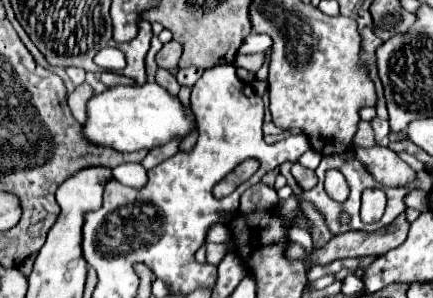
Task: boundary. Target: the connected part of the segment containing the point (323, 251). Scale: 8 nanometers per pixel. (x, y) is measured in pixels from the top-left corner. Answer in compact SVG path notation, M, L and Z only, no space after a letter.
M404 212L391 226L385 226L385 228L375 230L375 232L347 232L347 234L333 236L323 248L315 248L311 254L307 254L301 244L289 242L285 254L291 260L301 260L307 268L311 268L311 266L327 266L327 264L331 264L333 260L339 260L339 258L353 258L353 256L365 256L365 254L385 254L385 252L401 246L405 242L405 238L407 238L407 232L409 232L409 222L407 222Z

